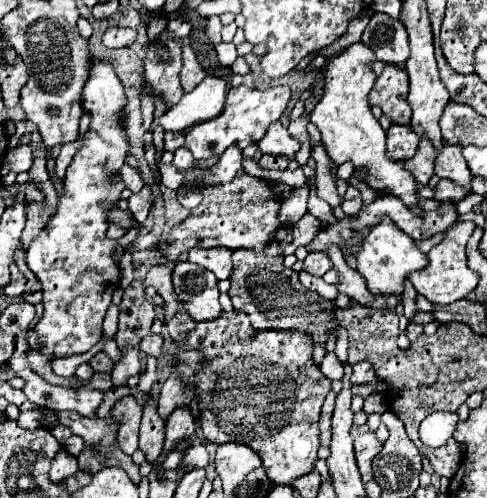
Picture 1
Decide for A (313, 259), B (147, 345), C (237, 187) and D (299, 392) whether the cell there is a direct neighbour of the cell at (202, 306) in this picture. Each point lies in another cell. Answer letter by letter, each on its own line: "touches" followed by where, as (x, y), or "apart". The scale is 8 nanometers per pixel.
A: apart
B: apart
C: touches (204, 268)
D: touches (212, 320)

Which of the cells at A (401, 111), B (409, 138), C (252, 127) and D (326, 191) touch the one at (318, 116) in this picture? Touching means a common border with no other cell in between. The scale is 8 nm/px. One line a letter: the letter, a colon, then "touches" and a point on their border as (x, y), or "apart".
A: touches (369, 92)
B: touches (387, 151)
C: apart
D: touches (326, 150)

